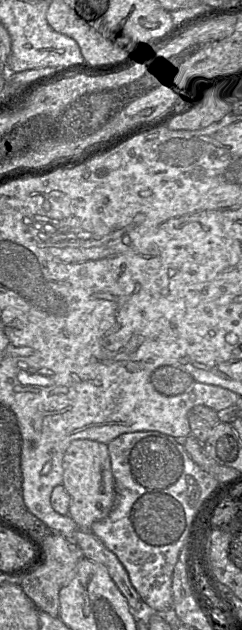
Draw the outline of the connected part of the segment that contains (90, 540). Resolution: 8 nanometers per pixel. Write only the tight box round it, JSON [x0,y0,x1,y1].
[74,529,141,610]

